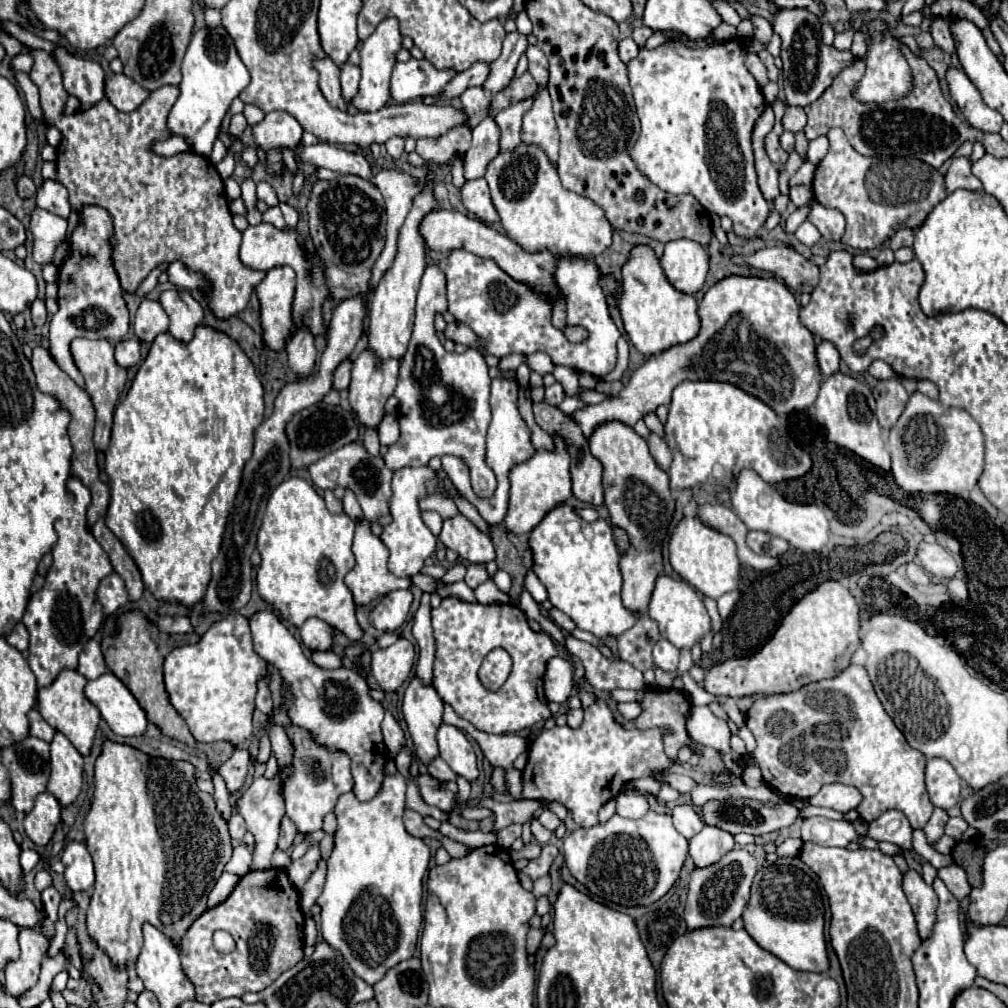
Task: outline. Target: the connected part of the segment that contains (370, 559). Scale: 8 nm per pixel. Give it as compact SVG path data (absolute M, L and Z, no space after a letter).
M361 521L361 523L355 525L353 553L355 553L357 565L347 573L345 585L347 585L349 591L353 593L353 603L355 603L355 607L369 605L371 601L381 599L381 597L385 597L385 595L391 593L391 591L409 589L409 587L411 587L411 579L399 579L399 577L395 577L393 573L389 573L389 569L387 569L389 551L385 545L381 543L379 537L371 535L371 531L369 531L369 521Z

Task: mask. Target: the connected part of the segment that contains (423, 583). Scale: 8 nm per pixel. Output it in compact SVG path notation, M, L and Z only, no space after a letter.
M415 575L411 579L413 579L413 585L417 585L421 591L427 591L427 593L433 593L435 587L437 587L437 583L439 583L437 579L433 579L429 575Z

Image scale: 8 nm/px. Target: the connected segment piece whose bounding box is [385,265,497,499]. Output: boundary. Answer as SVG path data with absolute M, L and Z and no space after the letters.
M431 265L425 269L423 281L421 281L421 289L419 289L419 313L415 317L415 339L409 341L407 353L401 359L401 367L399 367L399 383L395 389L395 397L399 399L399 413L397 413L397 421L401 427L401 437L395 445L389 447L389 451L385 453L385 465L391 471L403 469L403 467L421 467L427 465L431 457L443 457L447 455L457 455L461 457L469 469L471 469L471 479L473 479L473 491L477 497L493 497L493 489L497 487L495 475L493 471L485 465L485 435L487 435L487 427L491 421L491 409L489 409L489 385L491 385L491 377L489 377L489 367L485 363L485 357L479 351L468 348L463 355L457 355L456 352L447 352L443 349L443 345L437 339L435 333L435 325L433 319L437 313L447 311L447 281L445 275L441 273L439 267Z

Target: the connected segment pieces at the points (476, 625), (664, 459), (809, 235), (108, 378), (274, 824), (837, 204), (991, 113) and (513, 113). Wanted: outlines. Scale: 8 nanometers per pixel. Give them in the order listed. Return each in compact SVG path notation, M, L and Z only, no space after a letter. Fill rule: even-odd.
M443 599L437 609L431 611L431 621L433 621L433 637L435 637L435 663L433 663L433 687L437 689L439 697L453 707L453 711L467 719L469 723L475 725L475 729L485 731L485 733L517 733L521 729L531 729L539 723L545 723L551 717L551 711L547 707L547 699L543 693L543 675L545 675L545 665L551 657L557 655L557 645L553 639L545 633L535 633L527 625L527 617L521 609L515 605L481 605L481 603L463 603L459 599ZM503 647L511 659L513 659L513 669L505 685L491 693L485 689L477 677L477 669L483 661L483 657L495 649Z
M651 433L651 437L647 439L649 443L649 451L653 455L653 459L657 461L657 465L663 469L663 471L669 471L669 465L671 465L671 453L669 453L669 447L665 443L665 439L657 437L655 433Z
M805 221L797 231L795 231L795 237L807 245L807 247L813 247L819 239L821 239L821 233L817 231L817 227L811 223L811 221Z
M73 339L69 345L71 353L73 353L73 361L77 365L77 369L81 371L81 375L85 377L85 391L89 393L95 413L97 413L97 421L95 421L95 449L97 451L105 451L109 445L109 437L111 437L111 425L113 425L113 411L117 405L117 399L121 395L121 391L125 389L125 381L127 381L127 369L119 367L115 363L113 357L113 345L107 339Z
M291 765L279 767L277 773L267 779L267 777L257 777L253 781L253 785L245 791L245 795L241 799L251 799L249 803L245 803L245 807L241 807L241 815L247 823L247 831L251 831L251 835L255 837L255 847L253 847L253 865L249 867L253 869L271 869L271 855L277 849L277 839L279 839L279 827L281 827L281 819L285 815L285 801L283 801L283 785L285 781L291 777L293 769Z
M839 127L831 129L827 133L827 139L829 153L817 165L813 179L813 197L817 203L829 209L839 209L845 215L847 227L845 235L841 237L843 245L861 251L875 249L901 227L917 229L933 211L933 207L947 197L943 175L935 167L925 165L919 159L911 159L909 163L903 157L865 157L849 145L845 133ZM867 173L869 193L865 187Z
M949 69L947 81L951 87L951 95L959 105L959 111L965 115L969 125L987 131L987 133L999 133L1003 125L1003 117L999 111L985 105L981 99L981 93L971 83L971 79L961 69Z
M527 97L525 101L509 105L495 116L494 120L501 131L500 152L513 152L513 149L521 143L521 119L531 105L533 105L533 97Z

